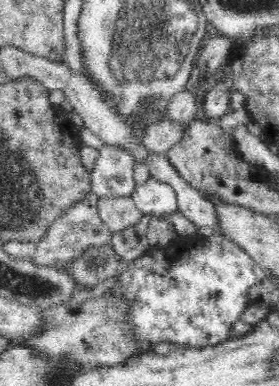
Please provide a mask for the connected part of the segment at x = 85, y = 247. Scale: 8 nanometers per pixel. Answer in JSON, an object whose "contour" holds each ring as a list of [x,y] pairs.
{"contour":[[[92,191],[69,201],[55,216],[45,236],[36,240],[38,246],[31,260],[37,262],[37,265],[65,264],[77,256],[91,255],[99,246],[109,246],[113,232],[104,224],[98,204],[99,196]]]}

